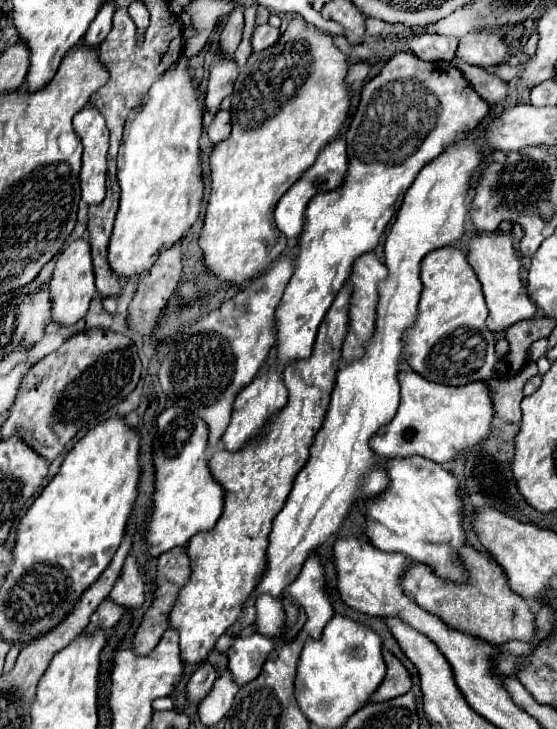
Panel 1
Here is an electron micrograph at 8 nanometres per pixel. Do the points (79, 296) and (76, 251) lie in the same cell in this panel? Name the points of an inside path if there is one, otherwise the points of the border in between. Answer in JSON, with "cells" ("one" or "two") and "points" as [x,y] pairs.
{"cells":"one","points":[[74,273]]}

